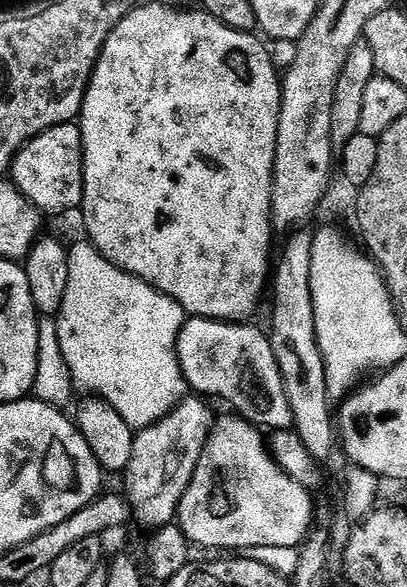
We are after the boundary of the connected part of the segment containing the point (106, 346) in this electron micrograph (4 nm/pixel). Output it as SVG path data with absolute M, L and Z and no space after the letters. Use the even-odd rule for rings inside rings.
M91 243L83 244L68 249L70 279L56 321L62 355L66 355L66 367L70 367L72 384L77 390L85 389L85 394L103 397L133 431L139 431L161 421L189 392L176 350L186 314L177 301L107 261Z

